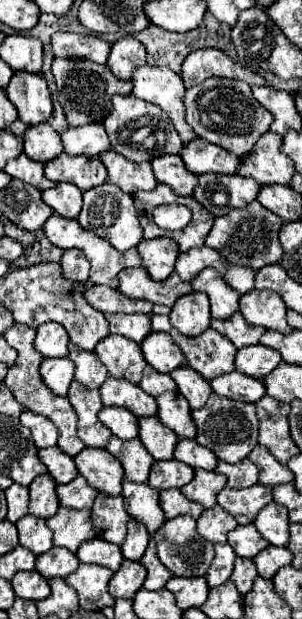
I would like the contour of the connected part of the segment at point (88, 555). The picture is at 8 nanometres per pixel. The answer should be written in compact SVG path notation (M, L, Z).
M91 539L85 541L79 549L77 549L77 559L81 563L95 563L101 567L107 567L111 571L117 571L123 563L123 555L121 549L109 541L103 539Z

